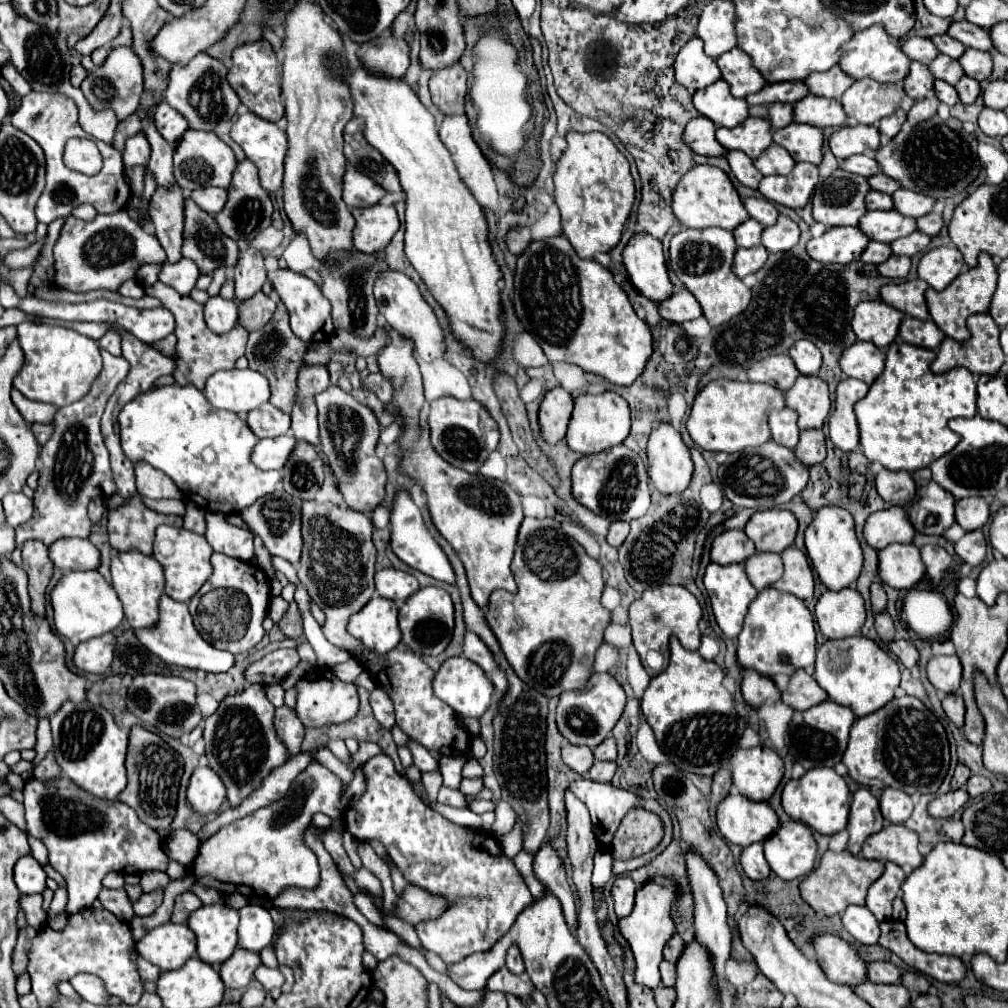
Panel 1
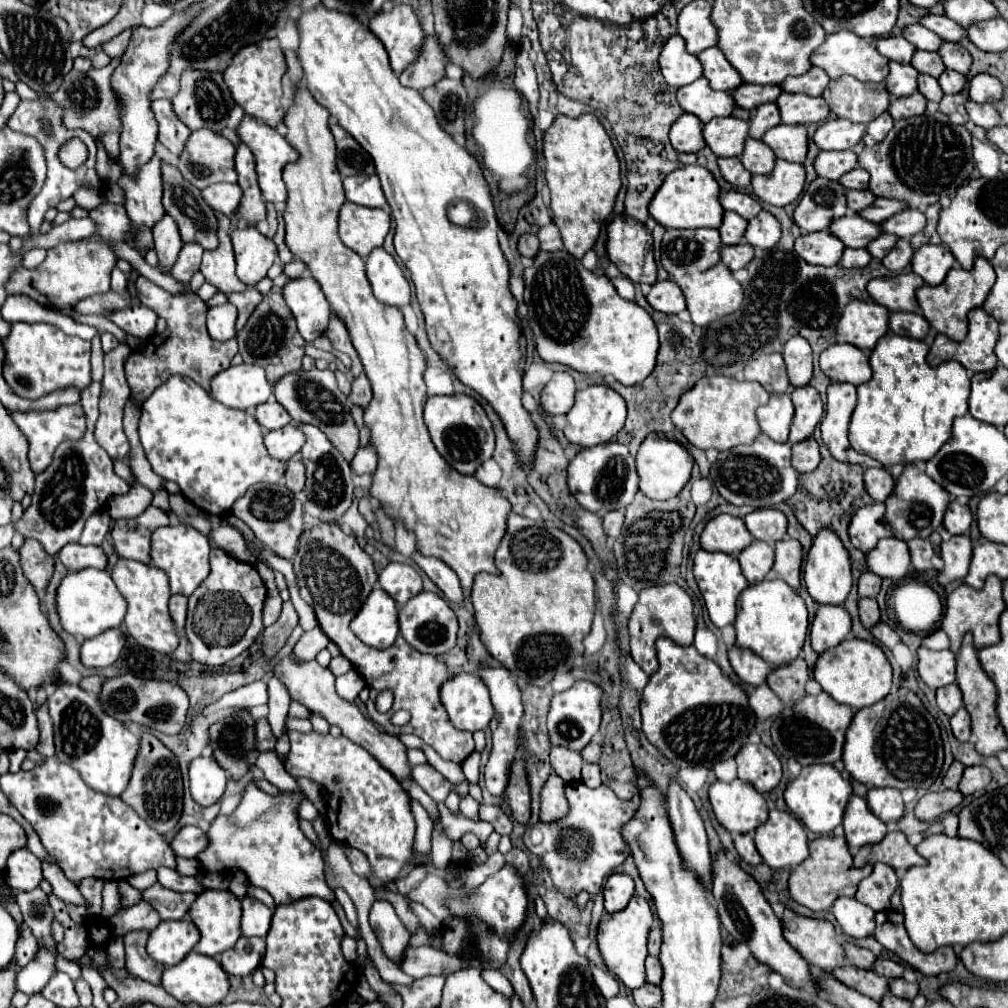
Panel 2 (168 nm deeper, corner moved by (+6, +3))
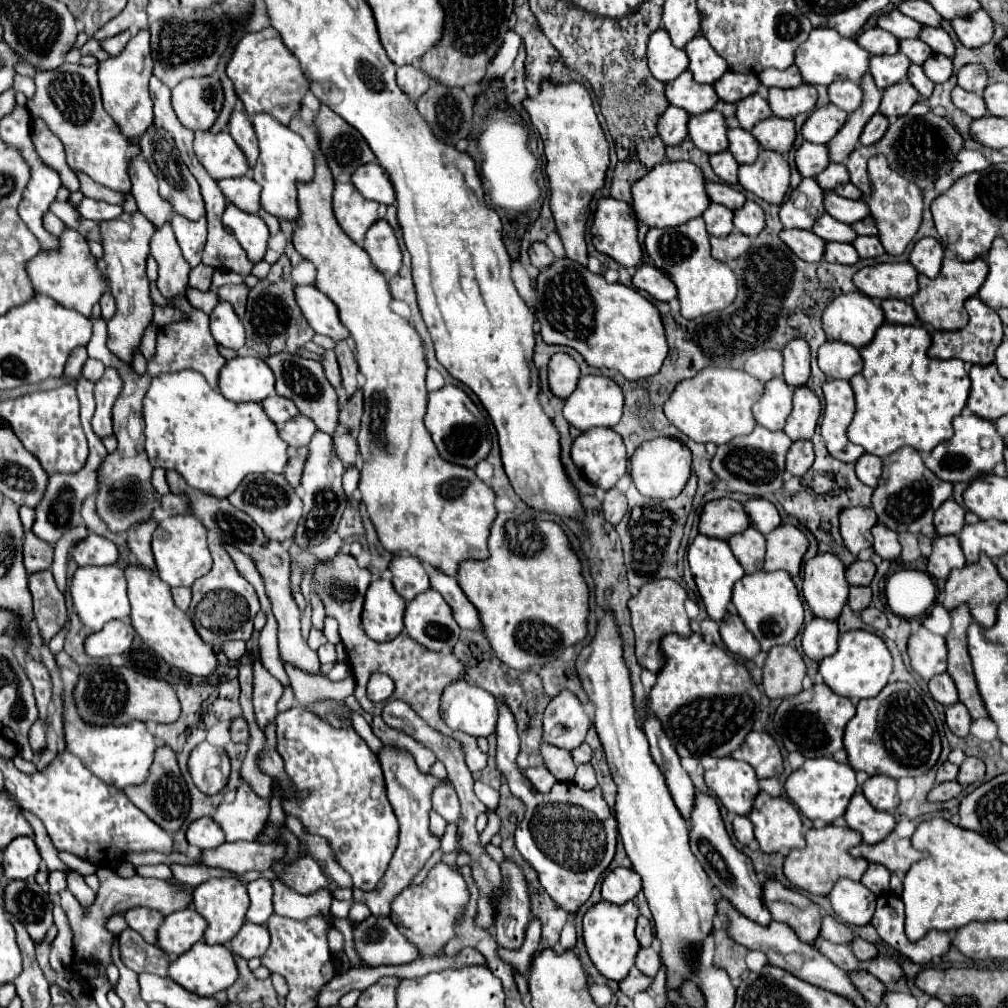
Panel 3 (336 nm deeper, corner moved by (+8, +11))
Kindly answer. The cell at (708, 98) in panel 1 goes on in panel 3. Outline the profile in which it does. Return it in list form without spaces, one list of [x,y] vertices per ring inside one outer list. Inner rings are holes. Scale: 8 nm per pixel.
[[[683,71],[677,79],[665,85],[665,95],[671,105],[685,109],[691,115],[711,111],[719,101],[713,85],[699,85],[691,77],[691,71]]]

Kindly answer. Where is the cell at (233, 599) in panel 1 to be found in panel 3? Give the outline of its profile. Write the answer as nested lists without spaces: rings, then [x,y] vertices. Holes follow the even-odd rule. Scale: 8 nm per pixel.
[[[209,535],[209,551],[213,557],[213,567],[207,575],[203,575],[201,579],[193,583],[191,587],[193,599],[187,609],[187,615],[193,621],[193,627],[197,629],[199,637],[209,647],[213,647],[215,653],[221,653],[225,641],[233,641],[233,639],[249,641],[251,639],[253,619],[259,613],[259,599],[257,599],[253,585],[235,569],[231,557],[221,547],[217,535]]]

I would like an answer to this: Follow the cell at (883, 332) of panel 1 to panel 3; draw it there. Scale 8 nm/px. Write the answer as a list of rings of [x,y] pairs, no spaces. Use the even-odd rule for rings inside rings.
[[[859,291],[839,295],[823,311],[823,329],[827,339],[845,341],[857,349],[865,347],[883,323],[883,309]]]

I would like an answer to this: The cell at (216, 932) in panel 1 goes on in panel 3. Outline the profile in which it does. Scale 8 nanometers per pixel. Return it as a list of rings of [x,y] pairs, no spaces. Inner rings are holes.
[[[209,879],[193,891],[193,907],[207,921],[207,929],[203,935],[205,943],[225,945],[227,941],[231,941],[237,935],[237,931],[245,923],[245,911],[249,907],[245,883],[241,883],[237,879]]]

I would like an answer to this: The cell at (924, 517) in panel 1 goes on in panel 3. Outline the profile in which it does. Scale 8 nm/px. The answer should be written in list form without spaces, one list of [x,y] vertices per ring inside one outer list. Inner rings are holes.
[[[901,447],[891,453],[883,465],[883,477],[873,493],[873,509],[879,517],[879,523],[901,533],[911,531],[919,533],[923,525],[933,523],[933,513],[937,507],[947,501],[953,493],[953,485],[939,479],[933,471],[929,471],[919,455],[919,451],[911,447]]]

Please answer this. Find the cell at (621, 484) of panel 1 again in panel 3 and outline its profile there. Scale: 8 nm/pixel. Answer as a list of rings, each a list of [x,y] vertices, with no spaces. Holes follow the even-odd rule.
[[[595,427],[581,433],[571,447],[573,463],[591,485],[609,491],[627,473],[627,451],[613,429]]]

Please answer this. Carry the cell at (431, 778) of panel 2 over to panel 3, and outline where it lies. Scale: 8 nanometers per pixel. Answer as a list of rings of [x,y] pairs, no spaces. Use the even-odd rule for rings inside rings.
[[[441,783],[433,789],[433,809],[445,817],[445,821],[457,823],[459,819],[459,799],[449,783]]]

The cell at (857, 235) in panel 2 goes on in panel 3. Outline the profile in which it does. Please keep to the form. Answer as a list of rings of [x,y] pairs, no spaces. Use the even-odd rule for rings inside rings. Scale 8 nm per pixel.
[[[823,215],[815,221],[813,233],[817,233],[825,241],[841,241],[841,243],[853,243],[857,239],[855,231],[851,231],[849,223],[839,223],[831,215]]]

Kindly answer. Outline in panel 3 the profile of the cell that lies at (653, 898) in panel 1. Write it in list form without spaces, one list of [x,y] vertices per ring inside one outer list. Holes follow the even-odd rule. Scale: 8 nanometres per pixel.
[[[599,901],[593,905],[583,917],[583,939],[589,951],[591,961],[607,979],[623,981],[627,971],[635,965],[635,955],[641,949],[639,941],[635,939],[635,919],[639,917],[639,909],[633,901],[623,905],[613,905],[609,901]]]

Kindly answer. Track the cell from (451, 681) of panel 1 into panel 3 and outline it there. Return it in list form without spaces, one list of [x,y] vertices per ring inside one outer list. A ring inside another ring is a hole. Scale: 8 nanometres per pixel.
[[[459,679],[449,683],[441,695],[441,717],[455,731],[487,737],[495,731],[497,699],[475,683]]]

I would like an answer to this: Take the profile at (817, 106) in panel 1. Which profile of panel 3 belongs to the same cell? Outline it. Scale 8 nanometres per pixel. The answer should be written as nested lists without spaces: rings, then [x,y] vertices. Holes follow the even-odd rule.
[[[801,85],[795,89],[769,89],[769,107],[775,117],[793,119],[799,113],[811,113],[817,103],[817,91],[813,85]]]

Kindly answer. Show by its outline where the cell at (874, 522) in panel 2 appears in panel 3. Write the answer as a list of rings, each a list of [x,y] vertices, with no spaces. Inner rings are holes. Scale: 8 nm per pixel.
[[[851,507],[841,515],[841,535],[845,547],[857,555],[861,549],[873,545],[871,527],[875,527],[877,517],[871,507]]]

